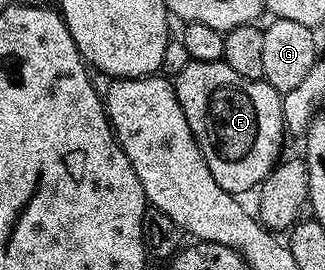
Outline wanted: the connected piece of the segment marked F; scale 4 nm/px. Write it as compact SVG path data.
M190 62L183 69L174 83L174 91L178 94L180 109L184 109L184 117L188 117L188 125L204 153L204 161L208 161L208 169L212 169L212 177L216 177L216 185L220 189L241 196L242 191L253 192L262 180L279 162L282 151L282 95L275 87L262 79L240 77L226 63Z

